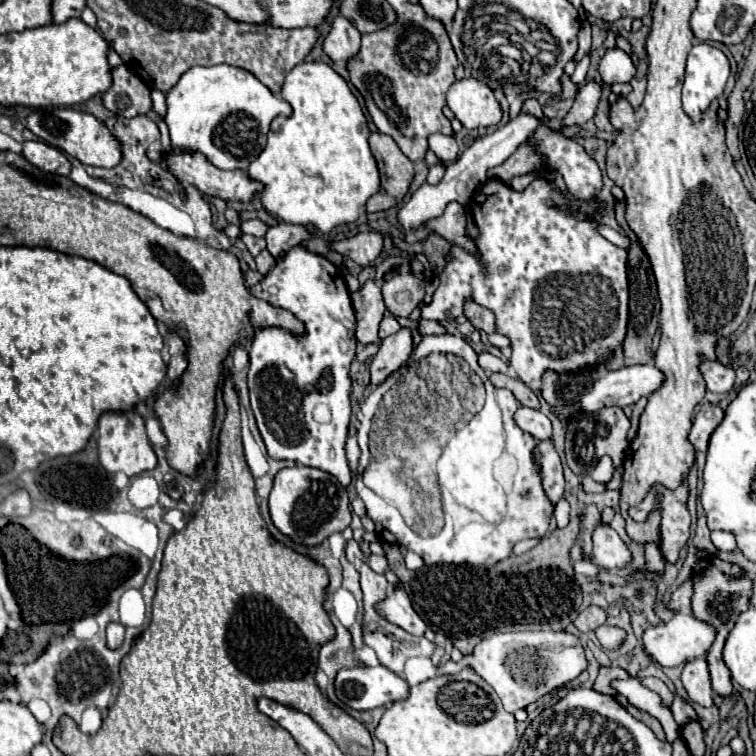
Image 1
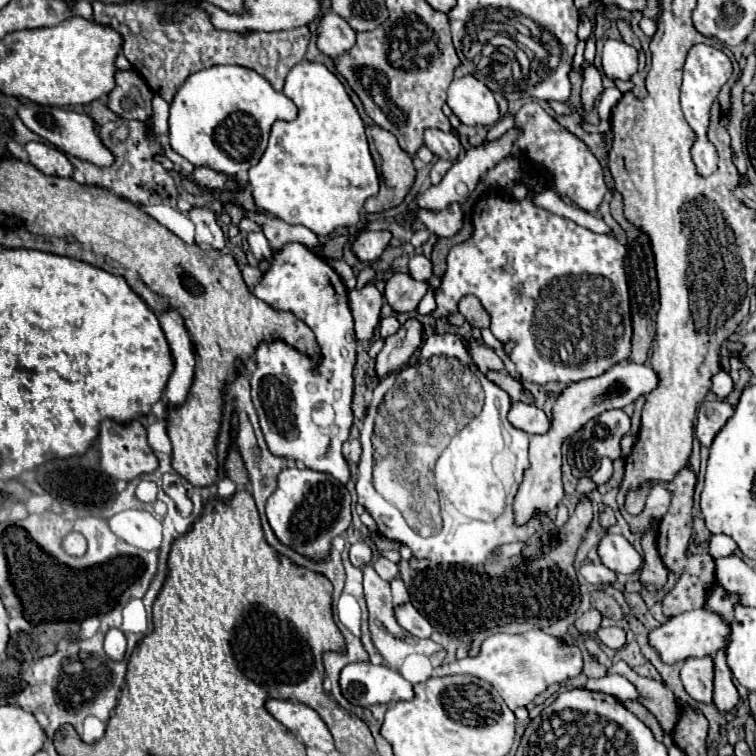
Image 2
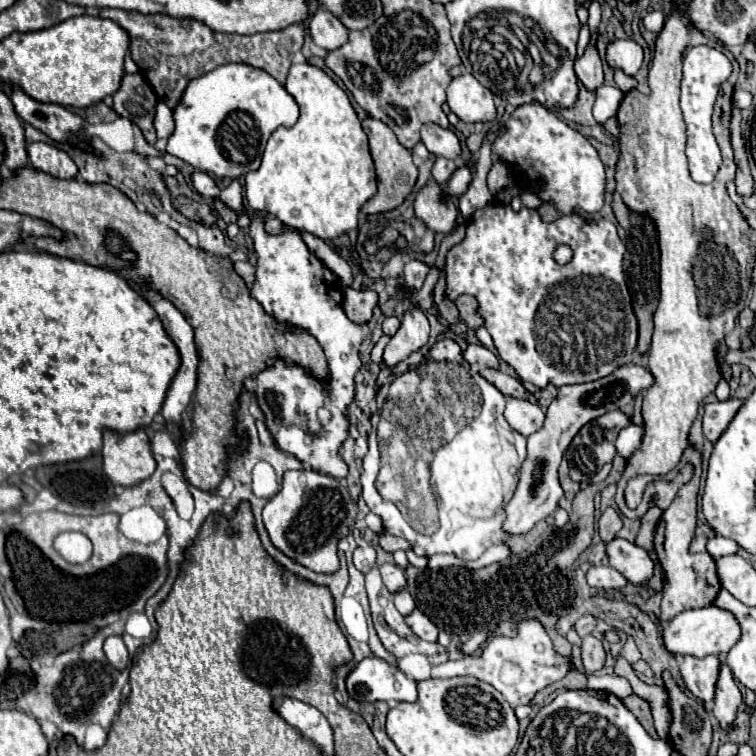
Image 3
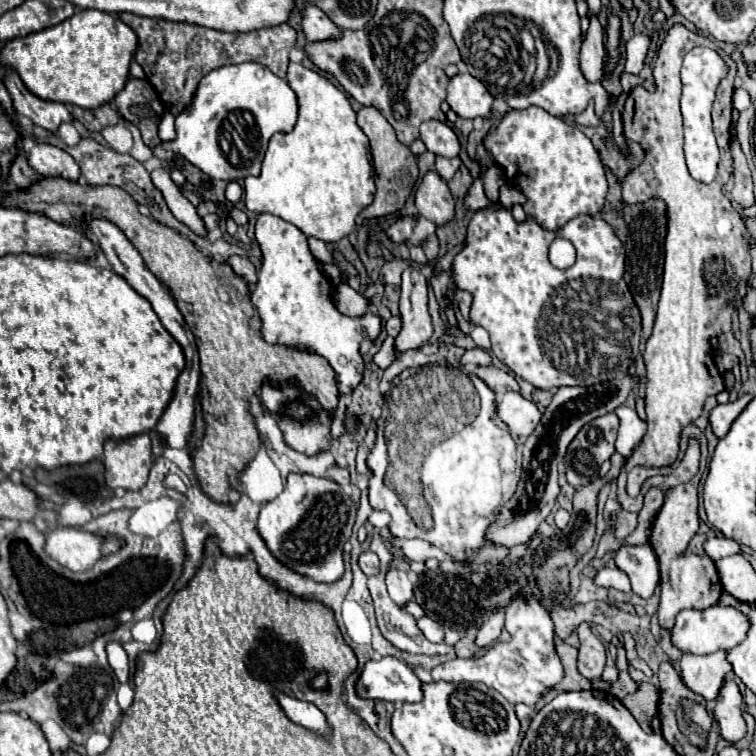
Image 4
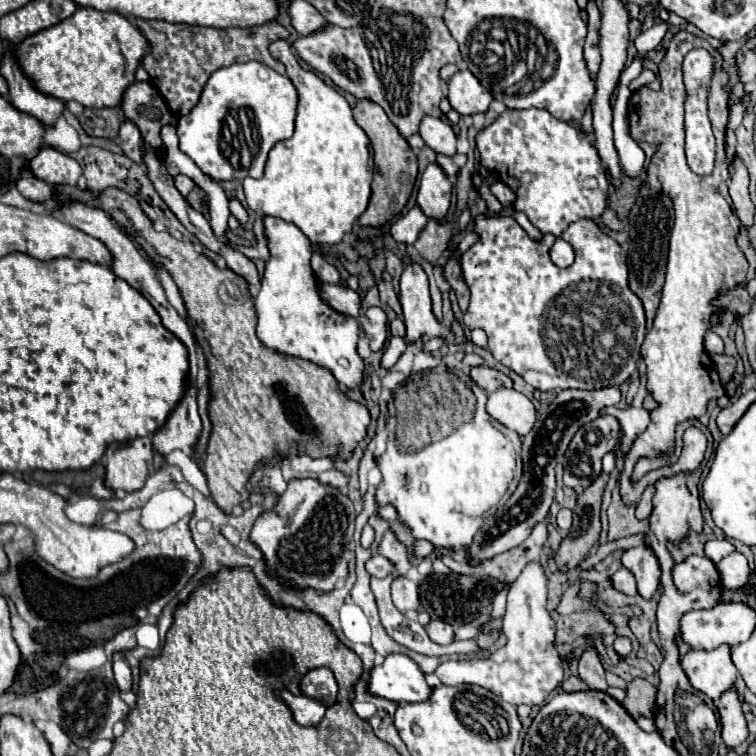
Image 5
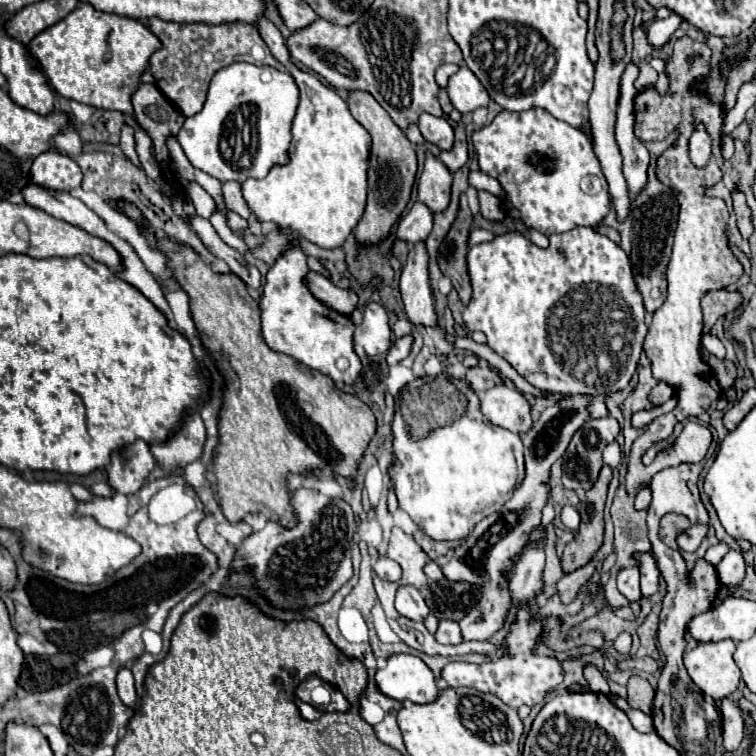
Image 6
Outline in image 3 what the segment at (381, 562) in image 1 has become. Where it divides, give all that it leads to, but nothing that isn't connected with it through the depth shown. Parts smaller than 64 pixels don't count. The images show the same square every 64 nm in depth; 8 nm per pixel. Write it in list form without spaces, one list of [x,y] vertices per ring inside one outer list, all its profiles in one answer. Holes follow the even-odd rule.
[[[384,564],[380,566],[382,572],[382,580],[386,584],[386,588],[392,592],[392,596],[400,590],[406,590],[406,572],[394,564]]]

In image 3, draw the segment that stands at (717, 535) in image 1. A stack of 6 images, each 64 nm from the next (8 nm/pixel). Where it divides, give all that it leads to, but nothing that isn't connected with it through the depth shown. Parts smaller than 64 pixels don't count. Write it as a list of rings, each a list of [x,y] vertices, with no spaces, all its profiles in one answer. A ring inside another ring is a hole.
[[[712,536],[708,540],[708,544],[706,544],[706,550],[716,560],[716,558],[722,558],[722,556],[728,556],[728,554],[736,554],[740,550],[740,546],[734,540],[730,540],[730,538]]]

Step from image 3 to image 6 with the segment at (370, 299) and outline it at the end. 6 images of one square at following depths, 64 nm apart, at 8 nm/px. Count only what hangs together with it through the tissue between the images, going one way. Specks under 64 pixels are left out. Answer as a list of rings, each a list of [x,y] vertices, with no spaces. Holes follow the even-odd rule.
[[[310,270],[304,278],[306,288],[314,294],[316,300],[320,300],[322,304],[326,304],[328,308],[340,312],[340,314],[352,314],[358,302],[358,296],[350,290],[342,290],[338,286],[334,286],[326,276],[322,276],[320,272]]]

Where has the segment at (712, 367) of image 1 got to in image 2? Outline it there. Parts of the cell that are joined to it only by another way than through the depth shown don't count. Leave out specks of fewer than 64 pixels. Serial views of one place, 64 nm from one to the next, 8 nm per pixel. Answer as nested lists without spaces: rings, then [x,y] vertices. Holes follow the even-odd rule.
[[[720,370],[714,378],[712,378],[712,392],[718,398],[726,398],[732,392],[732,378],[730,374],[726,374],[724,370]]]

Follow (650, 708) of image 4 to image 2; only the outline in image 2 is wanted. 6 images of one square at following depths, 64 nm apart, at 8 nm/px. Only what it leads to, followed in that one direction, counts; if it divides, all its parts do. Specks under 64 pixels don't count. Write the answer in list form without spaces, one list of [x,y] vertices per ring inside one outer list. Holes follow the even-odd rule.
[[[624,700],[624,706],[638,718],[638,720],[642,720],[650,730],[652,730],[652,734],[656,736],[656,740],[662,740],[662,730],[660,730],[660,724],[656,722],[656,718],[648,712],[648,708],[644,708],[638,700]]]

